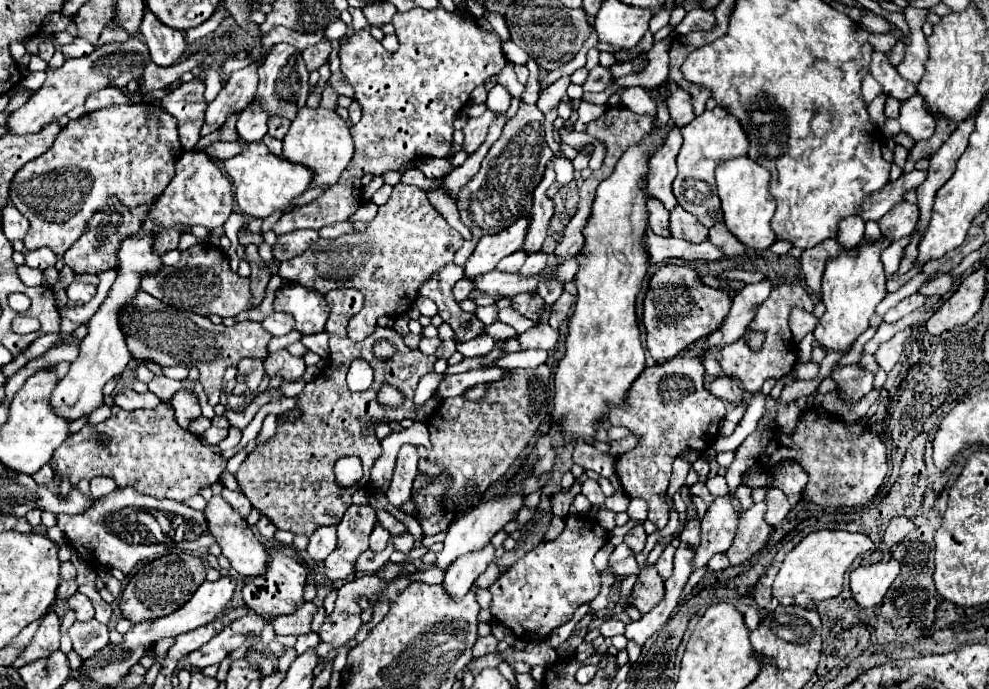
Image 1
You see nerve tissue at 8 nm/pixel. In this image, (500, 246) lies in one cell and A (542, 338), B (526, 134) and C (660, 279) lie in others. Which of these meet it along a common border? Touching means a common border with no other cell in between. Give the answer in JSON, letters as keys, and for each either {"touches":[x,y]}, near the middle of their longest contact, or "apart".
{"A":"apart","B":{"touches":[504,229]},"C":"apart"}

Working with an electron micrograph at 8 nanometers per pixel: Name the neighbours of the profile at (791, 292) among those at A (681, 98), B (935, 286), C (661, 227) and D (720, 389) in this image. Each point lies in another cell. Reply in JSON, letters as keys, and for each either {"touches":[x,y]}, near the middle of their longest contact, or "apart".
{"A":"apart","B":"apart","C":"apart","D":{"touches":[735,381]}}

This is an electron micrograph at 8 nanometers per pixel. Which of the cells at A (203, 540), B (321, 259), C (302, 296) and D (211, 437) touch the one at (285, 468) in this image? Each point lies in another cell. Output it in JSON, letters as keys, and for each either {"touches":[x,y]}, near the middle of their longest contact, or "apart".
{"A":"apart","B":{"touches":[354,314]},"C":{"touches":[329,312]},"D":"apart"}

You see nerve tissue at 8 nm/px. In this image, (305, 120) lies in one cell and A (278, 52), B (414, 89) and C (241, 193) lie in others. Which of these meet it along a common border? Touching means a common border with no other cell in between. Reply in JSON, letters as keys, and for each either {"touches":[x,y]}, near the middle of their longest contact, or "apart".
{"A":{"touches":[297,111]},"B":{"touches":[350,159]},"C":{"touches":[302,164]}}

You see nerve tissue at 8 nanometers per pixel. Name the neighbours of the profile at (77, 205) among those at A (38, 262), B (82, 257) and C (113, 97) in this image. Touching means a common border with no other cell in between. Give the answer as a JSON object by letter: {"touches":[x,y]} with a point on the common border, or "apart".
{"A":{"touches":[45,246]},"B":{"touches":[97,212]},"C":{"touches":[109,106]}}

